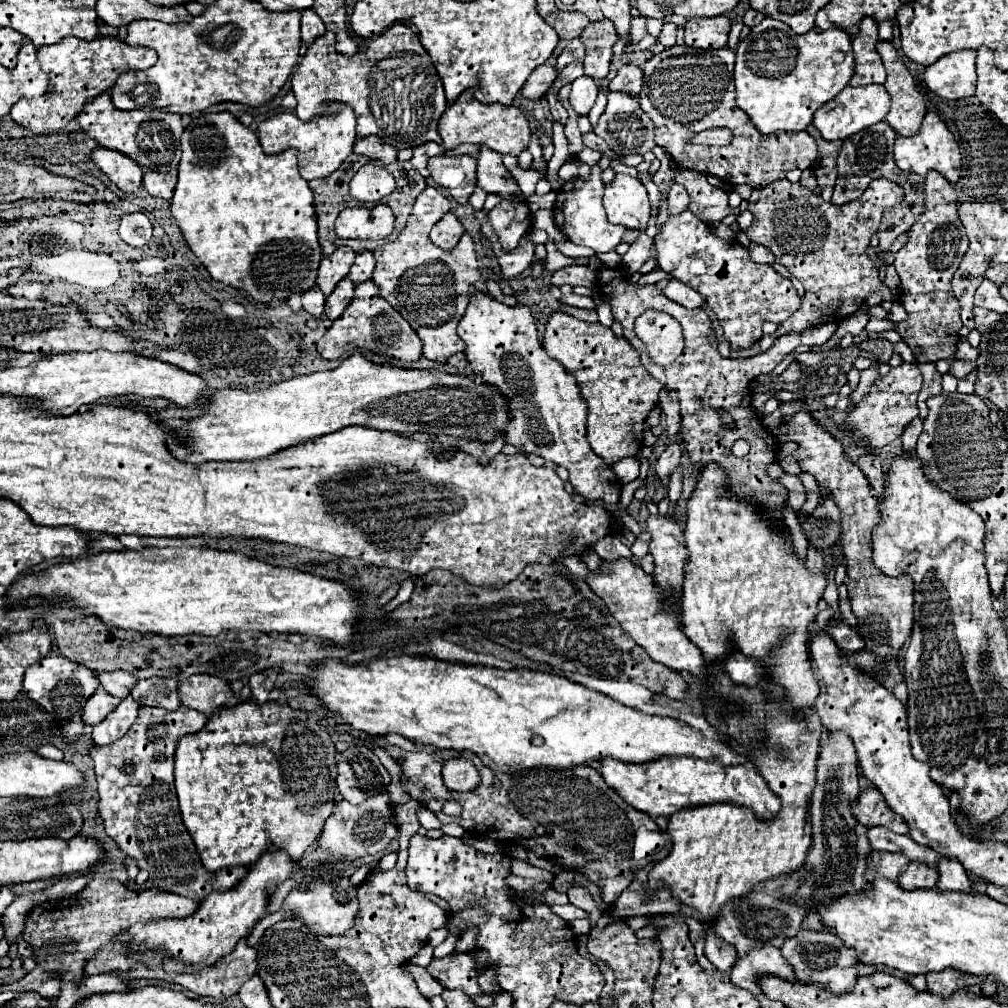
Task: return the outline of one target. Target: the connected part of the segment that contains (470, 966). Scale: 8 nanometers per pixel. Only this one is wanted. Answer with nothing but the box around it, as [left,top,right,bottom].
[427,952,483,998]

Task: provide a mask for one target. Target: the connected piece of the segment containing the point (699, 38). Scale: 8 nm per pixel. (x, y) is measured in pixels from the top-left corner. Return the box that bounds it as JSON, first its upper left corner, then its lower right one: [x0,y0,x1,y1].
[685,16,731,50]

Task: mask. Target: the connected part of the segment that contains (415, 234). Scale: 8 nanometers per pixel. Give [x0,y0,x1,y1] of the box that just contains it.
[373,186,487,362]

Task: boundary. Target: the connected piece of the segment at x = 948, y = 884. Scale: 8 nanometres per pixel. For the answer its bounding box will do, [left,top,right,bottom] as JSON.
[937,856,971,892]

